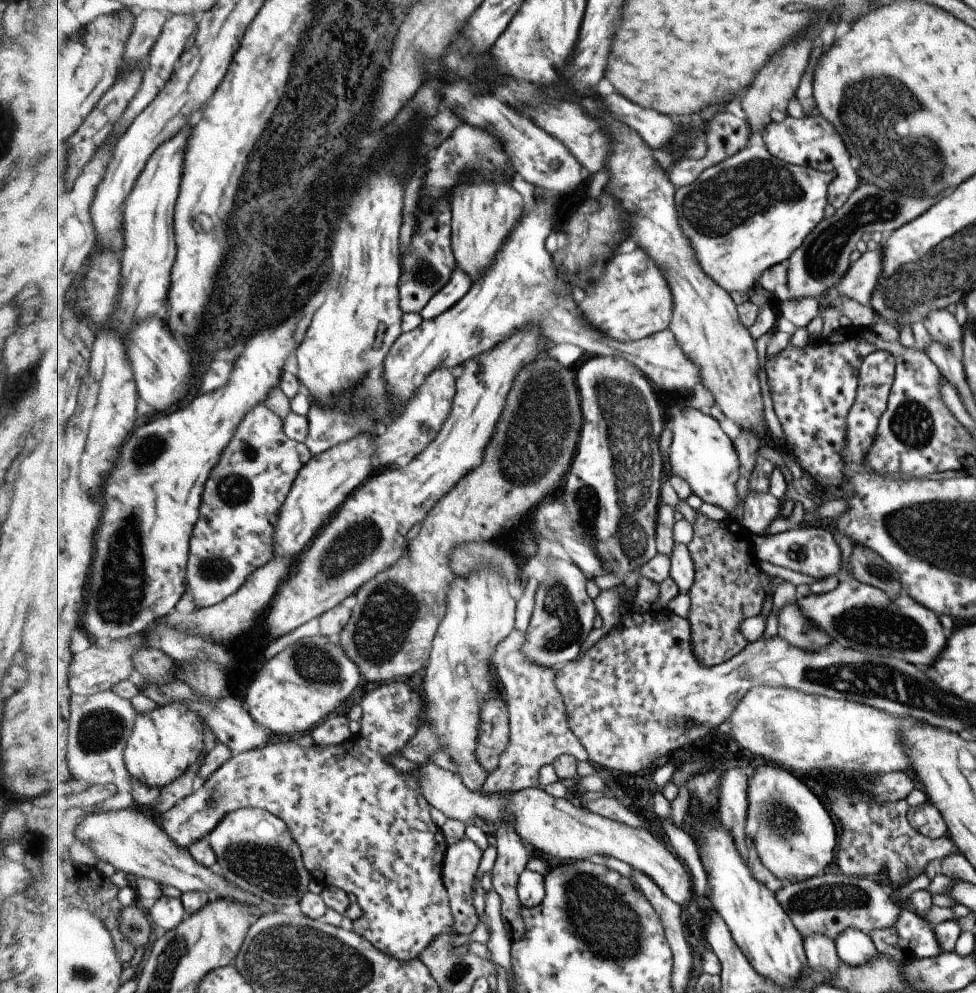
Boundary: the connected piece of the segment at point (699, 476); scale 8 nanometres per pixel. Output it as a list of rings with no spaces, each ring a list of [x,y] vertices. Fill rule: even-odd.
[[[678,406],[671,408],[666,422],[671,422],[673,430],[673,444],[669,450],[669,465],[676,476],[683,476],[692,492],[703,502],[720,507],[730,516],[739,504],[737,494],[737,480],[743,474],[734,442],[725,434],[721,424],[702,410],[686,408],[676,411]]]

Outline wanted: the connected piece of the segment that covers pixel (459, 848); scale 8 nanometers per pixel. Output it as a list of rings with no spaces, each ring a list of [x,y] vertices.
[[[464,837],[448,849],[446,863],[443,864],[444,881],[450,894],[450,904],[454,912],[454,930],[459,935],[475,932],[481,918],[473,906],[473,882],[479,872],[483,851],[475,842]]]

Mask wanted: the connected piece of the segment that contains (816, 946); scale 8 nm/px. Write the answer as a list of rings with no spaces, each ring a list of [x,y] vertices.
[[[811,934],[804,939],[808,964],[821,972],[823,976],[833,976],[839,964],[838,956],[831,938],[825,934]]]

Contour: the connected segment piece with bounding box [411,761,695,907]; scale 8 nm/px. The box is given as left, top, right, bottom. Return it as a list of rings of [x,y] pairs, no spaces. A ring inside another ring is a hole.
[[[432,761],[429,764],[418,766],[415,772],[411,772],[419,778],[422,785],[423,796],[427,798],[429,805],[440,811],[446,819],[456,819],[465,822],[467,825],[473,825],[475,818],[482,819],[488,826],[495,828],[502,824],[503,820],[511,820],[515,824],[515,830],[519,832],[519,836],[523,838],[533,852],[541,852],[548,854],[551,858],[557,858],[560,862],[573,862],[593,858],[593,855],[611,856],[615,859],[623,861],[632,867],[647,874],[653,881],[679,906],[685,907],[695,898],[693,891],[692,876],[685,862],[676,854],[671,854],[667,850],[667,846],[663,846],[649,830],[645,828],[631,828],[627,824],[621,824],[615,820],[604,818],[599,814],[590,812],[582,806],[579,806],[571,797],[570,798],[554,798],[551,794],[547,794],[541,787],[529,788],[527,791],[516,791],[511,793],[491,794],[487,796],[482,791],[471,792],[463,782],[463,778],[458,772],[451,772],[441,768]]]

